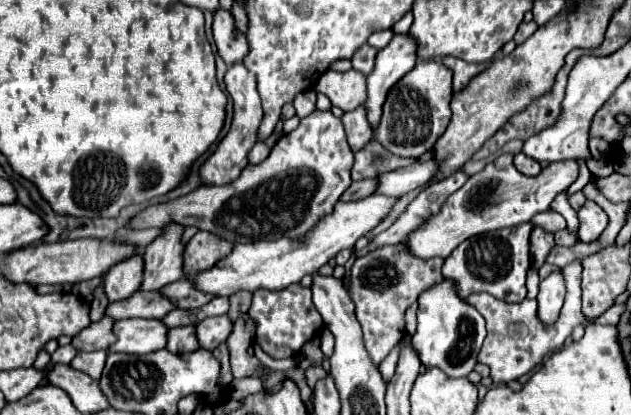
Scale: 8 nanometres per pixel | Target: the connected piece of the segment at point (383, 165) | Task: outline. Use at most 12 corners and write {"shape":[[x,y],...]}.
{"shape":[[377,140],[355,152],[353,180],[377,178],[415,160],[397,158]]}

